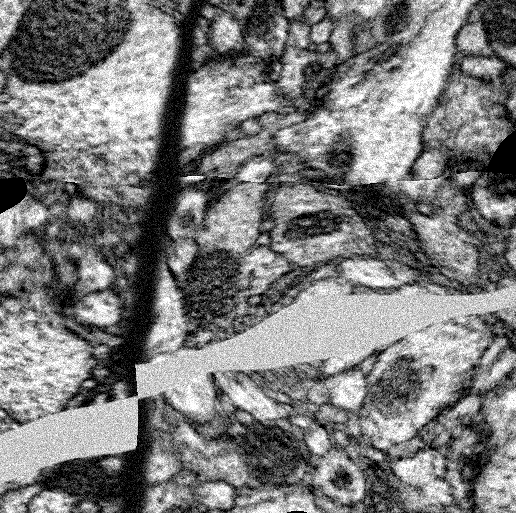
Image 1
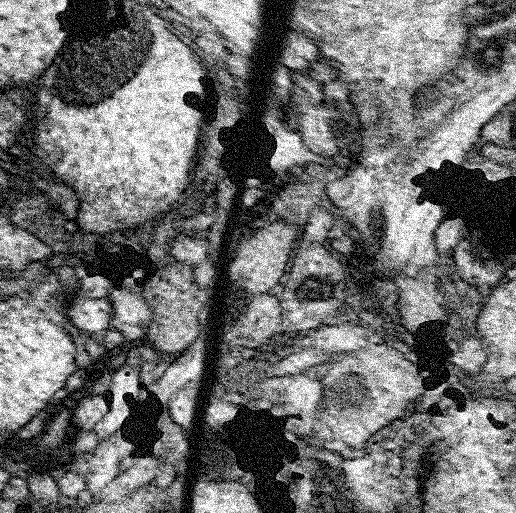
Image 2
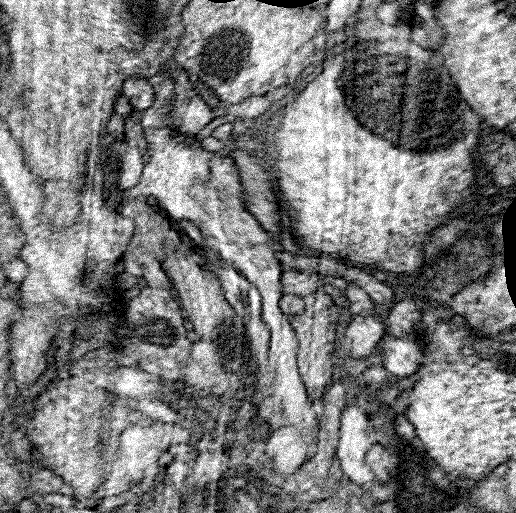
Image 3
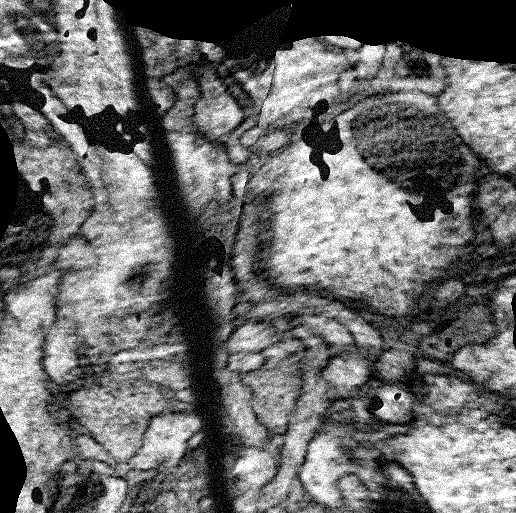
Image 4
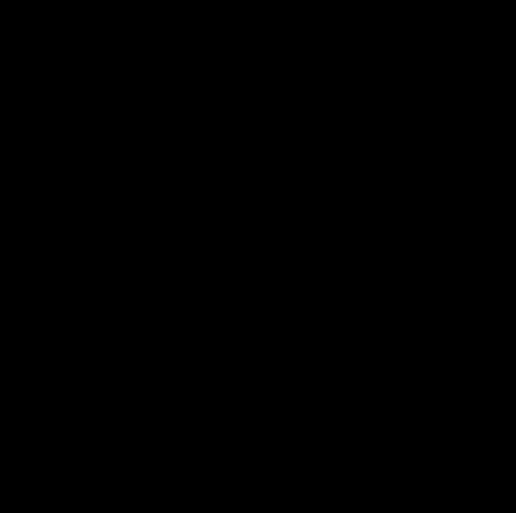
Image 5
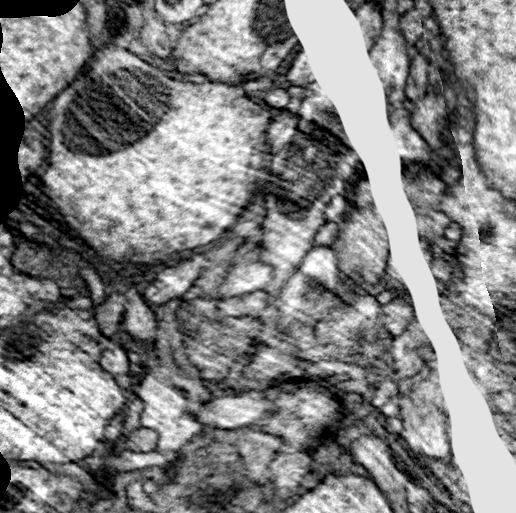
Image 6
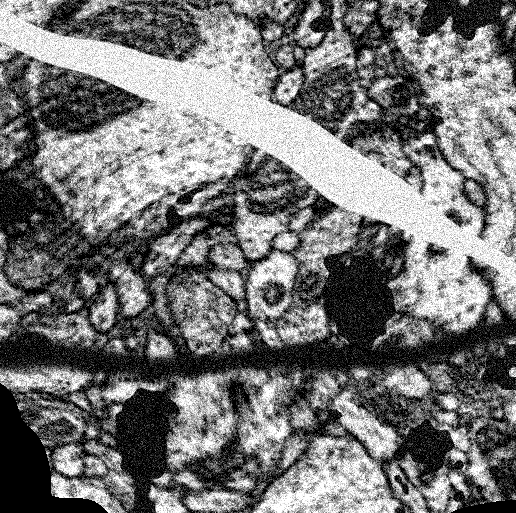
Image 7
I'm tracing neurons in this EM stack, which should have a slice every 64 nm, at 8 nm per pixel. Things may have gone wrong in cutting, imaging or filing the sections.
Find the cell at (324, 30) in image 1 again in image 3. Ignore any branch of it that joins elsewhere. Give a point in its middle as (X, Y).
(114, 126)

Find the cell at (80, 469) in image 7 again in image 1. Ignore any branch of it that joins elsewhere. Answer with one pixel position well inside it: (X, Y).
(55, 503)

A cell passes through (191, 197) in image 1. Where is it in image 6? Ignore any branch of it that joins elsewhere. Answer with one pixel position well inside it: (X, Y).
(308, 292)

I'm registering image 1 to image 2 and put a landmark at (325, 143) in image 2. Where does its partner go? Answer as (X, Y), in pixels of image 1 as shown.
(293, 90)

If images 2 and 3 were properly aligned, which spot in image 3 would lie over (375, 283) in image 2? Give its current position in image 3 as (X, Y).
(85, 312)

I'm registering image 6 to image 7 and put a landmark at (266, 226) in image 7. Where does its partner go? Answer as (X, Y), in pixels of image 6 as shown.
(302, 224)

